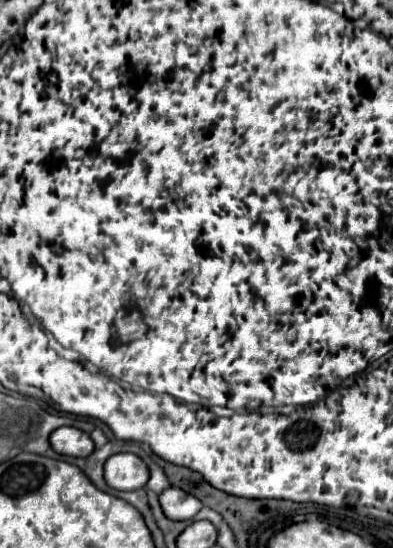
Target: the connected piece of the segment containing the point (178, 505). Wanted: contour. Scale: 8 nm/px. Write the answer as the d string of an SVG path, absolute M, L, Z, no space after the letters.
M176 487L164 489L158 495L158 499L160 499L160 505L162 505L164 515L168 519L172 519L172 521L192 519L198 513L198 509L202 507L202 503L196 497L184 493L182 489L176 489Z

